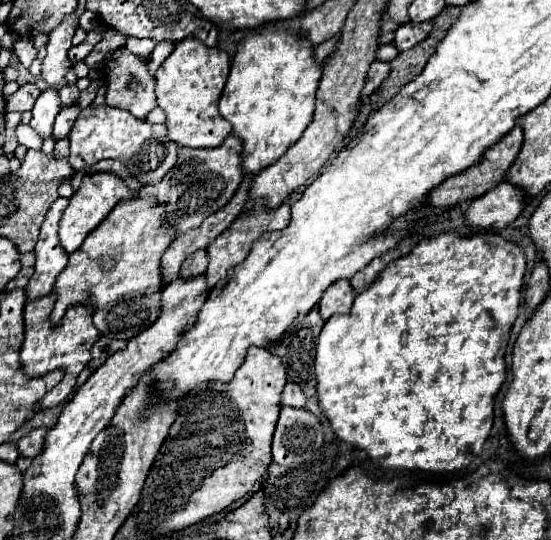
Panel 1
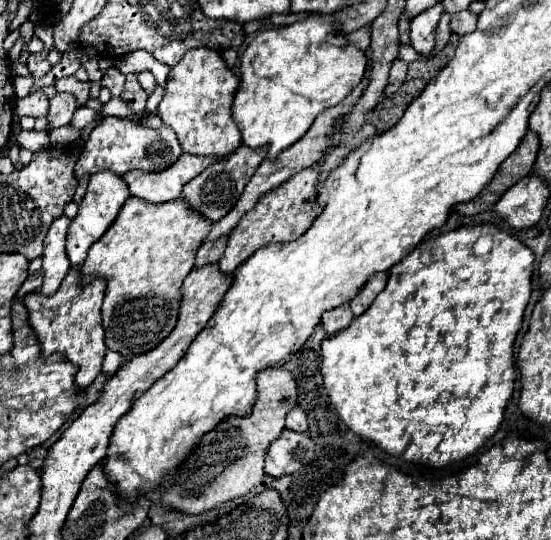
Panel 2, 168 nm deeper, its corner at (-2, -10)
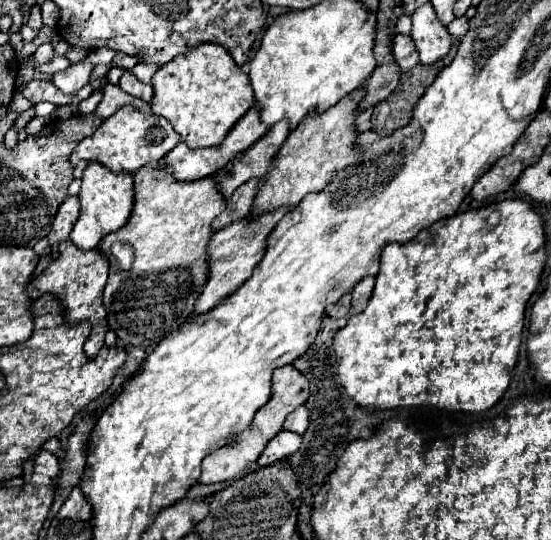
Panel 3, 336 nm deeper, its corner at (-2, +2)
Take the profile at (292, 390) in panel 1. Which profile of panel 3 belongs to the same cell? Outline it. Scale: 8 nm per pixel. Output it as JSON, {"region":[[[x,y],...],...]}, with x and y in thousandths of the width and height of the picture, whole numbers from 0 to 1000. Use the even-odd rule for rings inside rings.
{"region":[[[544,752],[526,770],[519,770],[515,796],[526,796],[526,800],[537,800],[537,804],[548,807],[555,800],[555,793],[559,793],[559,763],[555,763],[555,752]]]}

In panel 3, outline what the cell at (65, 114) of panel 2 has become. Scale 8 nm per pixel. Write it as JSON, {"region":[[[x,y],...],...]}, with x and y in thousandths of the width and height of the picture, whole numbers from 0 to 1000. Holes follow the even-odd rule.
{"region":[[[174,89],[167,93],[152,111],[127,119],[116,133],[102,133],[98,137],[98,159],[109,163],[120,174],[134,174],[138,167],[145,167],[152,156],[160,156],[167,130],[181,119],[181,115],[203,115],[207,107],[207,93],[200,89]]]}

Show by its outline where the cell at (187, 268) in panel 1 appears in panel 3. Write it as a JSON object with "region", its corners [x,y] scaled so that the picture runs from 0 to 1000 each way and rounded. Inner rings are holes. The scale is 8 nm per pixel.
{"region":[[[450,333],[446,341],[439,341],[417,367],[414,367],[414,381],[410,389],[388,407],[385,415],[385,430],[399,426],[403,419],[414,419],[428,407],[439,407],[454,396],[454,385],[461,378],[461,367],[465,367],[465,356],[472,348],[472,333]]]}

